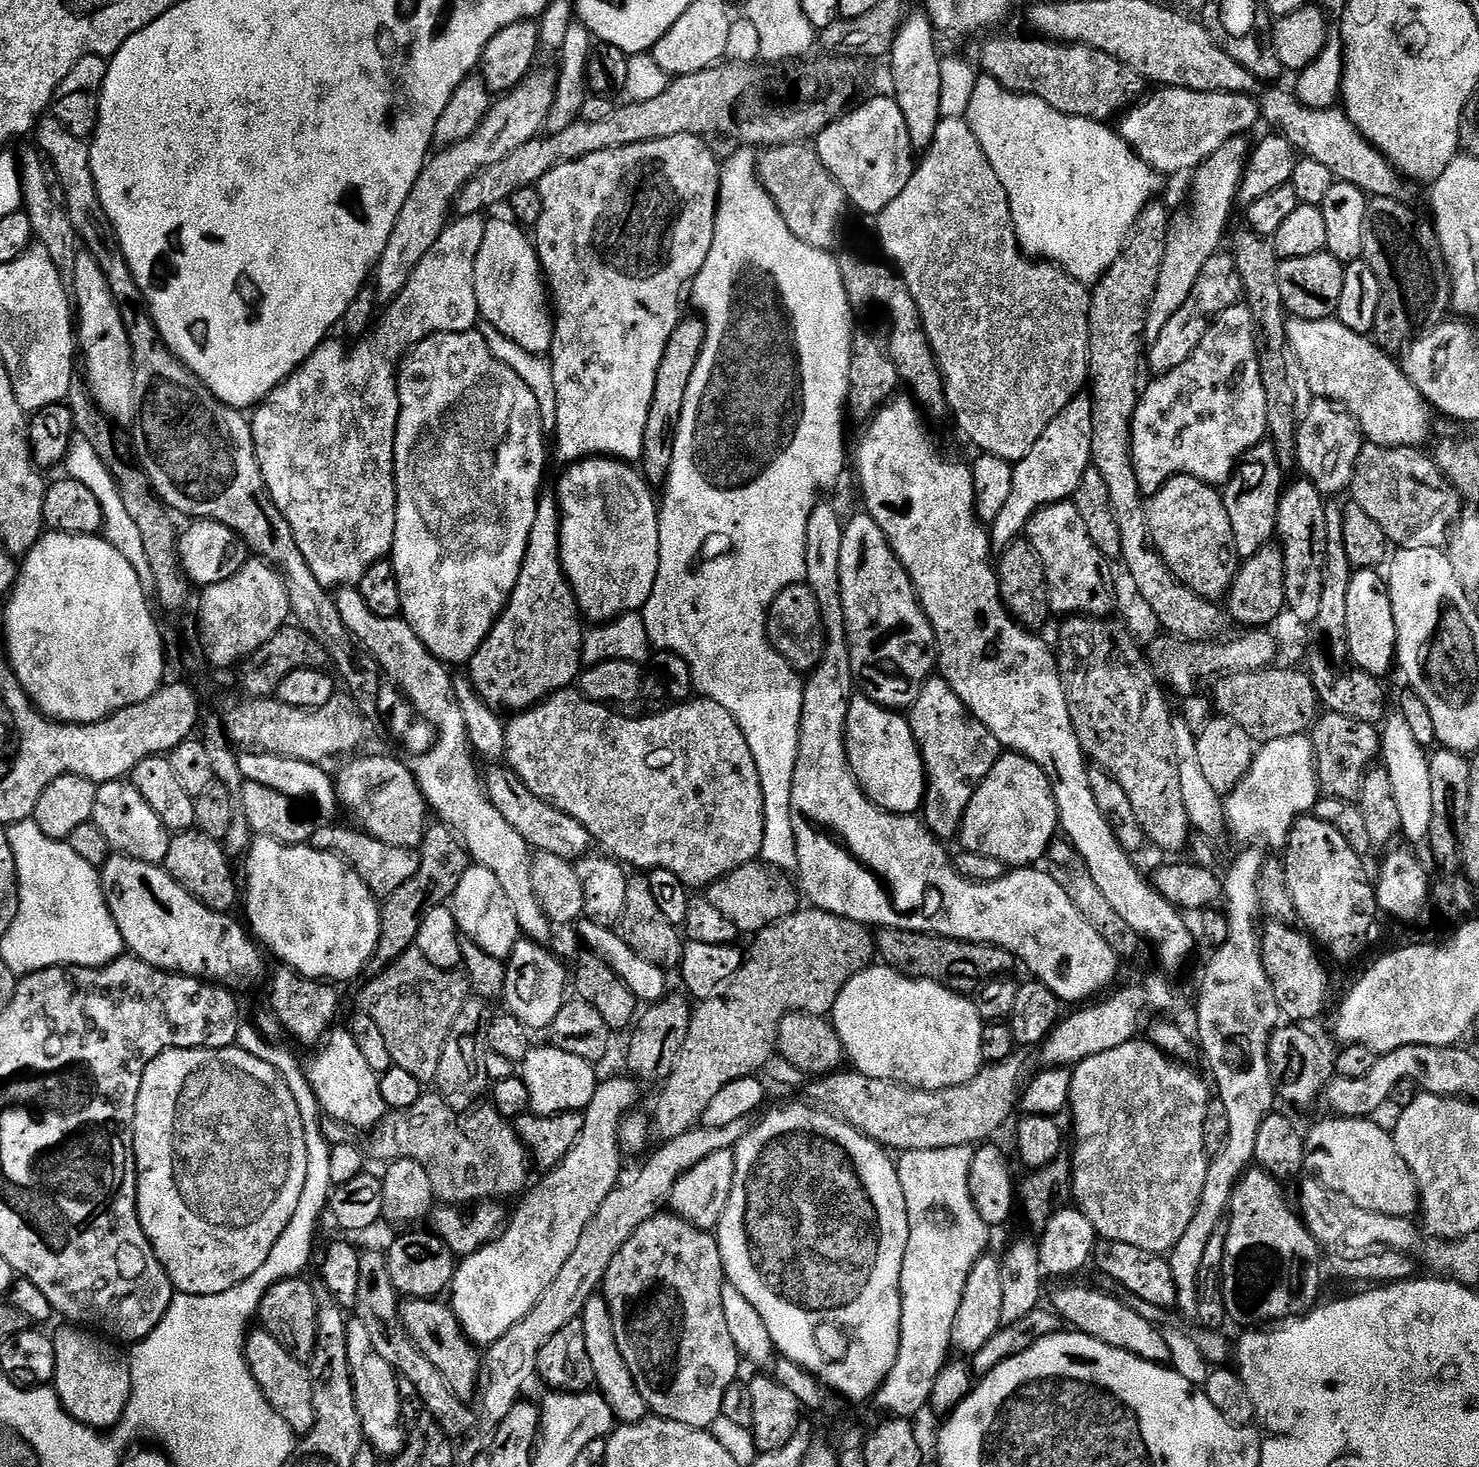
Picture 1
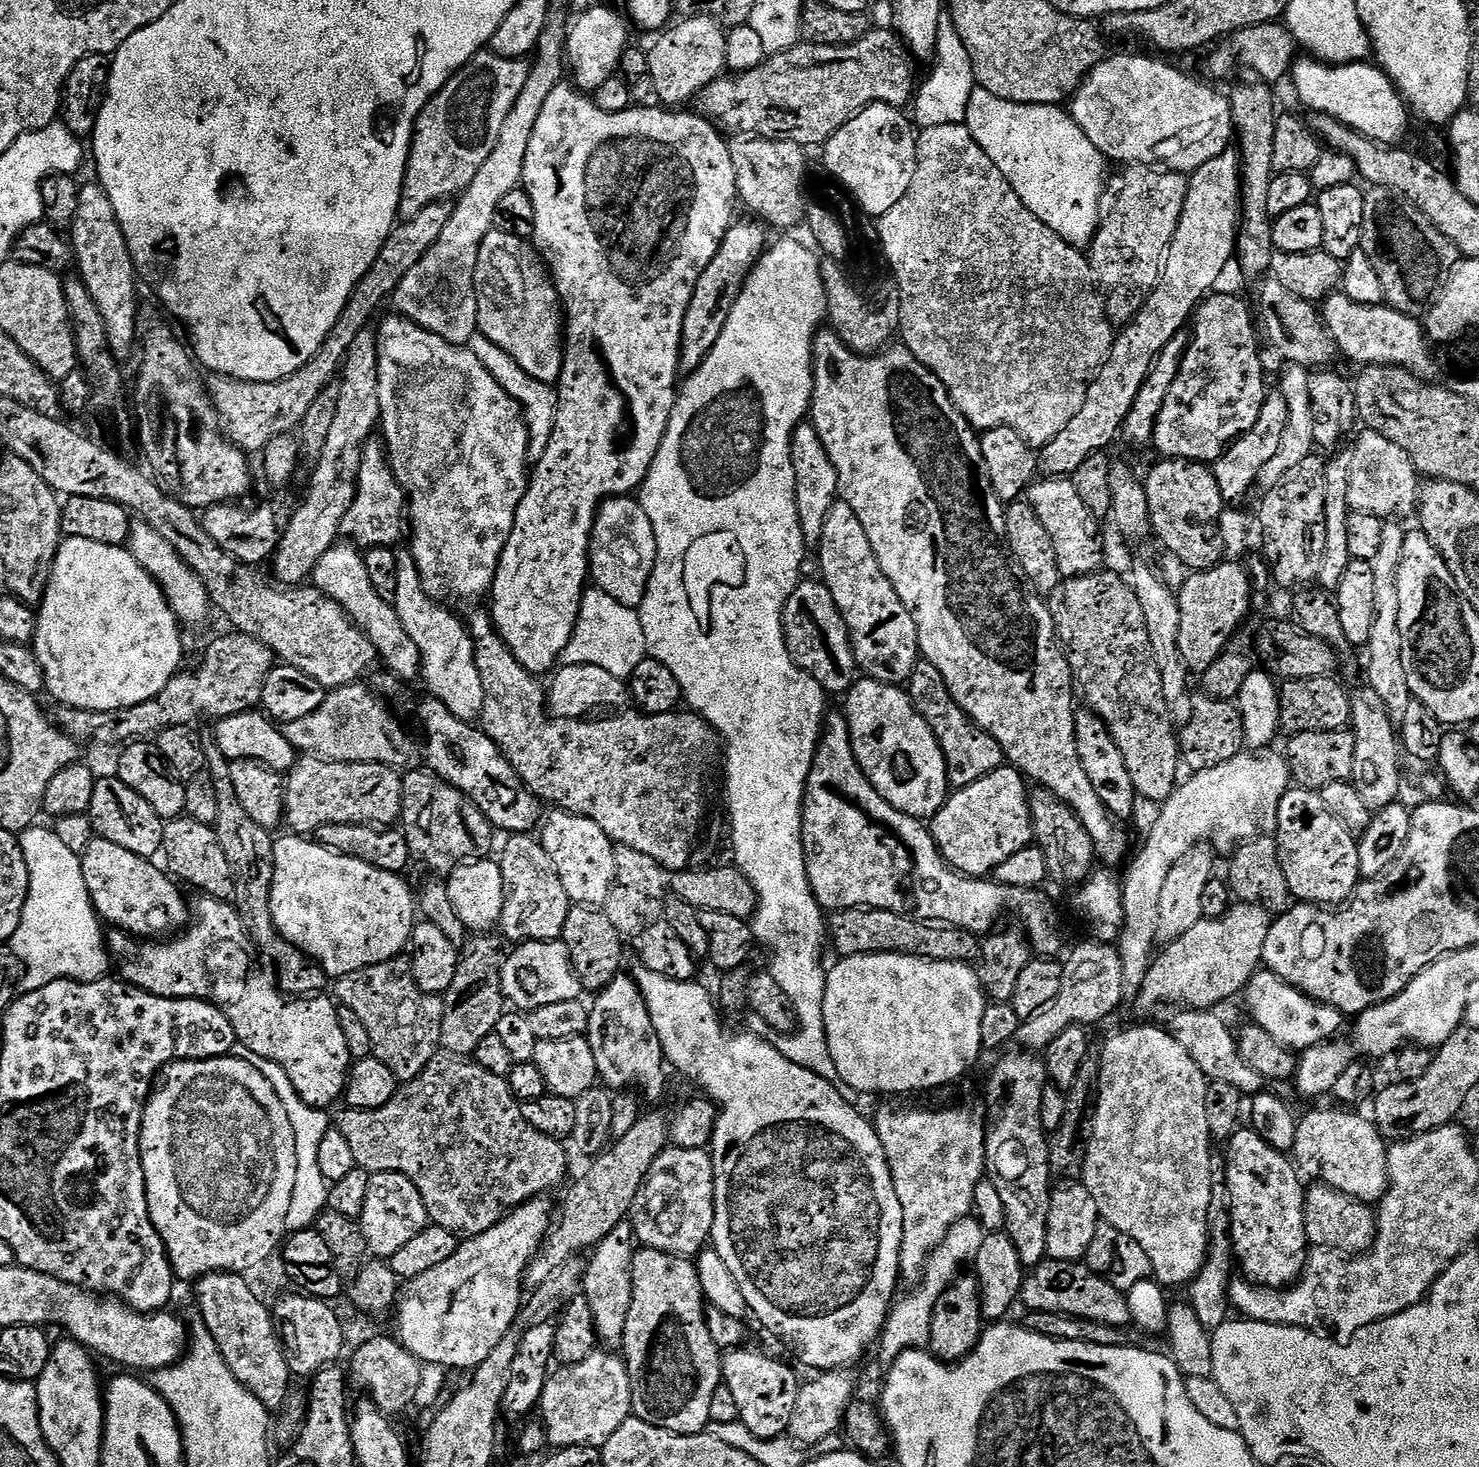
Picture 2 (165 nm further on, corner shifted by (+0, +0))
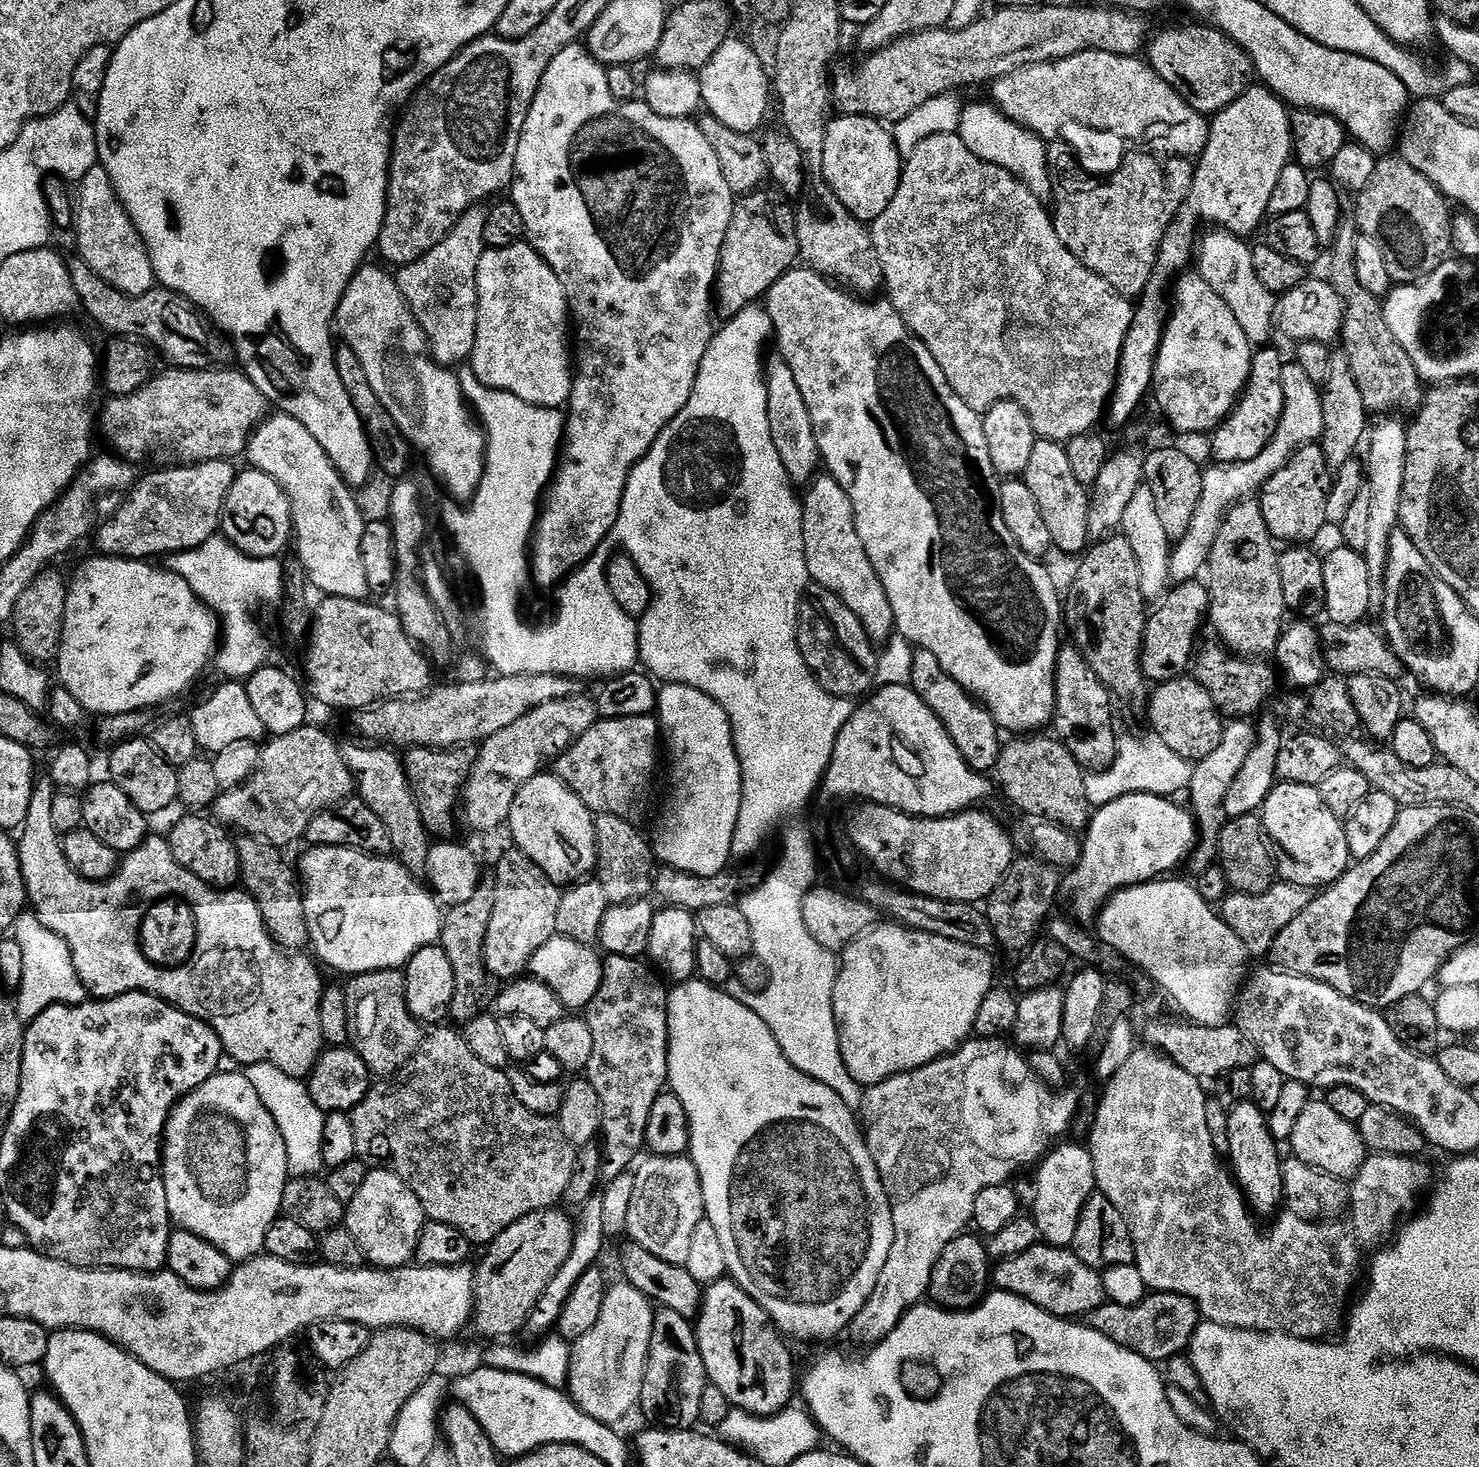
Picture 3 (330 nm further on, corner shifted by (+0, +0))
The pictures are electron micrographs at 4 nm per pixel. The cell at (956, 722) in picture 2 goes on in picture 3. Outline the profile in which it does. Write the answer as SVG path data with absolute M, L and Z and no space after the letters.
M916 648L913 651L913 674L910 687L916 691L918 698L922 698L922 702L926 702L926 706L930 706L930 710L934 710L938 722L942 722L946 734L950 734L950 742L958 746L958 754L962 754L964 761L975 772L991 773L1000 757L1002 729L980 701L975 700L965 688L958 686L954 678L950 678L950 674L942 668L937 656L930 654L930 650Z

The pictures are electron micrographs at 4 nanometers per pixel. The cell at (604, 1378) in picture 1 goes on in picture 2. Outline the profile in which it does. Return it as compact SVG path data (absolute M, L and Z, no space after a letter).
M631 1223L614 1226L602 1242L591 1249L582 1281L582 1295L590 1302L590 1311L594 1313L596 1338L601 1345L623 1345L626 1330L626 1314L630 1314L630 1302L634 1298L632 1281L632 1253L637 1243L636 1230Z

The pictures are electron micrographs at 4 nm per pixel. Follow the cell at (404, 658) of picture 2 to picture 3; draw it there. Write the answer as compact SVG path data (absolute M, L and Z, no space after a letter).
M272 414L260 421L256 431L248 437L246 457L257 472L270 474L282 486L292 504L292 522L294 525L294 548L300 555L300 564L308 571L308 580L320 594L335 594L351 600L368 600L370 589L366 578L366 569L362 566L362 534L366 516L360 513L360 504L355 500L353 489L345 484L340 471L330 462L326 450L322 450L319 435L292 416Z

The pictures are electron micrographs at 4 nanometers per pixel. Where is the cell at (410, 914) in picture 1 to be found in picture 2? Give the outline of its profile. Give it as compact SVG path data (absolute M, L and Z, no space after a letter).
M421 770L403 773L404 789L402 790L402 831L412 851L413 861L425 864L429 873L440 878L451 876L455 868L473 859L476 844L472 841L472 832L464 821L464 816L480 816L478 806L462 794L450 782L438 778L433 772Z

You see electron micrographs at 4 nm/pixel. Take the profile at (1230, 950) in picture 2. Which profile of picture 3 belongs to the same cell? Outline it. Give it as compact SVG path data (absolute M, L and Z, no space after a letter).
M1287 882L1274 883L1270 886L1270 890L1253 896L1245 892L1233 891L1222 901L1222 917L1225 923L1233 928L1235 934L1238 934L1238 938L1245 943L1253 957L1267 957L1278 934L1282 934L1282 930L1286 930L1286 926L1290 926L1290 922L1294 922L1294 918L1298 918L1298 914L1302 914L1306 906L1310 906L1313 895L1313 889Z

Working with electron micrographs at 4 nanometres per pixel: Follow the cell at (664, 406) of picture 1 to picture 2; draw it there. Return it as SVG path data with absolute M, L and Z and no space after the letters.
M737 219L729 228L724 241L718 246L718 254L710 258L710 266L702 270L702 278L698 278L698 286L694 286L694 298L690 298L690 306L686 306L686 318L682 318L681 373L696 372L710 354L710 350L714 350L714 342L718 342L726 326L726 318L730 318L730 310L734 310L736 299L744 289L748 275L766 251L769 229L759 219L747 219Z

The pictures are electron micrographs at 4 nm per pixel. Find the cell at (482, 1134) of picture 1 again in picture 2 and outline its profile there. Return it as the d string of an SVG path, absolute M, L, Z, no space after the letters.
M438 1051L434 1054L434 1058L430 1058L426 1070L422 1070L422 1074L418 1078L401 1083L394 1098L390 1098L390 1102L386 1102L386 1106L382 1106L378 1110L353 1108L343 1111L334 1116L334 1126L346 1137L346 1142L350 1142L350 1151L354 1153L357 1168L364 1168L369 1174L393 1172L410 1178L410 1182L414 1182L414 1186L418 1186L418 1194L422 1194L422 1202L428 1211L429 1221L442 1226L442 1230L450 1230L458 1238L486 1234L486 1230L498 1226L498 1222L502 1222L505 1216L509 1212L513 1212L520 1204L551 1193L551 1188L558 1187L568 1172L568 1152L563 1148L565 1145L552 1136L542 1134L542 1130L534 1130L534 1126L530 1126L530 1122L526 1122L521 1101L517 1100L510 1090L507 1079L498 1074L490 1074L490 1070L482 1070L482 1066L478 1066L472 1056L459 1056L453 1052Z

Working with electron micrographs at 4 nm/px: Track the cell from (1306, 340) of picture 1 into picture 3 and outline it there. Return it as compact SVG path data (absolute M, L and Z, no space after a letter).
M1208 230L1198 240L1198 251L1194 256L1195 267L1199 276L1234 310L1234 318L1238 318L1238 326L1246 333L1246 338L1254 346L1264 346L1274 336L1274 317L1277 297L1266 286L1262 286L1262 278L1258 278L1258 270L1254 270L1252 248L1247 239L1241 238L1227 230Z

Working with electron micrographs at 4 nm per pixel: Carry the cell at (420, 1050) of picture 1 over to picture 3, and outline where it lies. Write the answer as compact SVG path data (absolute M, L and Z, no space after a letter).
M391 968L351 977L346 991L356 1052L376 1078L392 1078L408 1067L426 1032L410 1014L404 993L403 971Z

